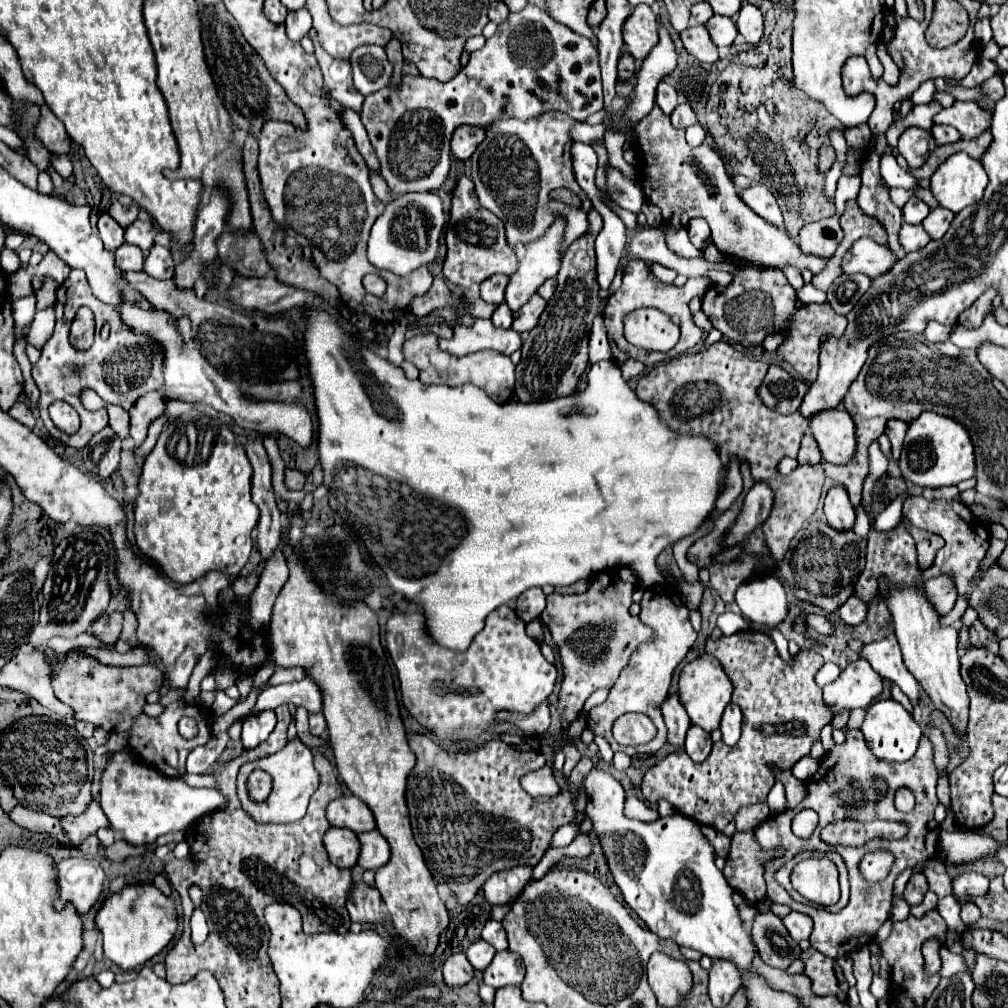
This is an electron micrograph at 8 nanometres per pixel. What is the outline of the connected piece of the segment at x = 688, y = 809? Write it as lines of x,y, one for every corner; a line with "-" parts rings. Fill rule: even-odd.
743,630
743,632
731,634
731,636
723,636
719,642
707,640
707,652
713,654
721,662
721,666
725,668
725,672
729,674
729,678
735,686
733,702
739,704
741,712
743,712
743,734
741,734
737,746
733,746
733,748
725,746
723,742
715,742
711,754
701,764
693,762
685,750
677,750
677,752
669,754
667,758
659,760
653,768
647,770
641,790
643,790
643,798
647,802
657,804
659,800
667,800
683,816
695,820
697,824
713,826
731,838
735,834
733,818
735,818
737,810
741,806
765,802
769,790
775,784
775,774
771,772
771,768
767,764
773,762
779,768
791,768
797,760
801,760
803,756
809,754
809,750
815,742
821,740
821,728
825,724
829,724
833,716
829,714
827,706
823,704
821,688
815,682
815,674
823,666
821,654
817,654
813,650
799,650
793,656
793,666
791,666
779,656
773,638
759,630

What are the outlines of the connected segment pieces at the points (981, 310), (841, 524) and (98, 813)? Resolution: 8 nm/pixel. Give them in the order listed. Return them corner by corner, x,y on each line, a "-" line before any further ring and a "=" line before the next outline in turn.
987,290
983,293
971,307
963,311
958,323
970,329
977,329
983,323
985,314
992,308
992,300
997,296
997,290
=
833,486
825,498
825,516
827,524
833,530
851,530
855,524
855,508
849,502
847,490
843,486
=
97,800
87,804
87,810
83,810
83,814
79,816
71,816
71,818
59,818
63,834
69,840
69,846
77,846
81,844
87,836
95,834
99,828
109,828
107,816
103,814
101,806

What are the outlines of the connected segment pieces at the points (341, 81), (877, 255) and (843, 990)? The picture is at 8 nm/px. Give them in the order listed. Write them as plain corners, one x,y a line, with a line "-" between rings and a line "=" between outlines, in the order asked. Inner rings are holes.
315,30
309,32
311,40
315,42
315,56
319,60
323,78
325,78
325,86
329,86
331,94
347,108
361,112
361,104
363,104
363,96
357,92
357,88
353,86
353,74
351,74
351,64
349,60
335,60
333,56
329,56
315,38
=
861,238
853,244
853,248
843,258
843,272
845,274
867,274
871,278
877,278
881,274
887,274
891,266
899,260
895,252
887,244
877,244
871,238
=
809,948
801,954
801,960
805,962
805,974
813,980
813,992
827,996
833,994
841,1000
847,996
847,980
843,978
841,970
835,964
833,972
833,958
827,958
825,954
817,952
815,948

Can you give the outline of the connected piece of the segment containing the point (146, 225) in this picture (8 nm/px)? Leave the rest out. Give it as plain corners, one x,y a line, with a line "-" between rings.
135,220
131,226
125,228
125,242
139,246
143,252
147,252
153,246
157,228
151,220

